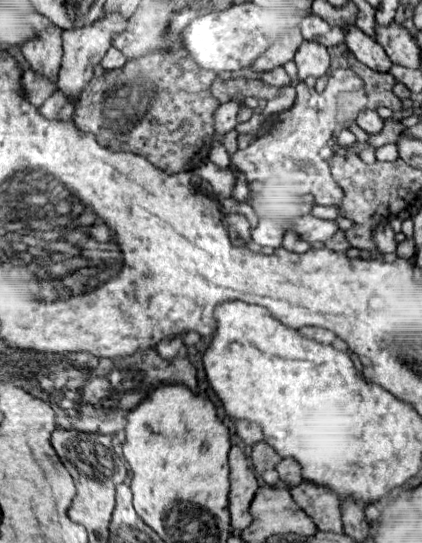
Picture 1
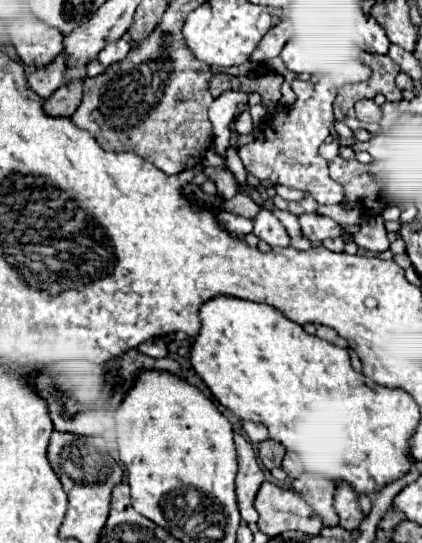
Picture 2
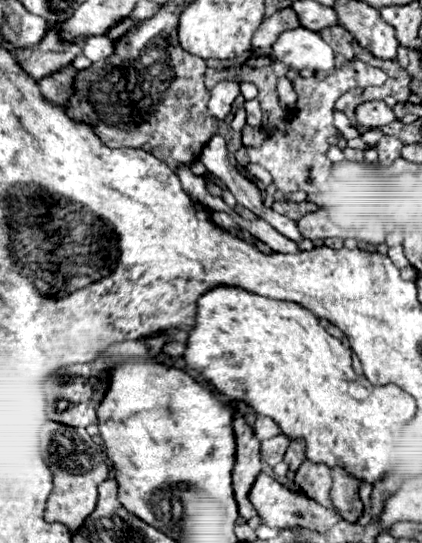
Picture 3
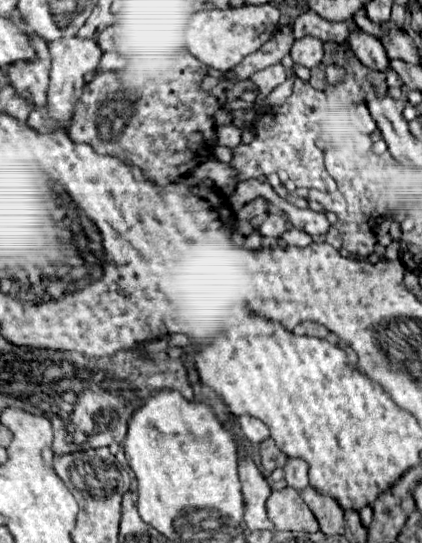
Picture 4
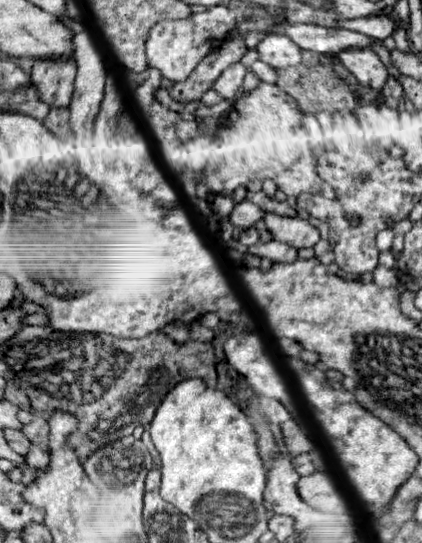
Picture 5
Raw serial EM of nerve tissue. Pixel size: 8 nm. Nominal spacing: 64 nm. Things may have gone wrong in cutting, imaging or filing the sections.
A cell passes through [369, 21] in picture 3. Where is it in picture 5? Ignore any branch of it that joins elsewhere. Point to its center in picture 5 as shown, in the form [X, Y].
[365, 66]

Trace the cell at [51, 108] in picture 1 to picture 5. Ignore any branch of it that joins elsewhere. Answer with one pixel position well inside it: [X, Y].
[59, 120]

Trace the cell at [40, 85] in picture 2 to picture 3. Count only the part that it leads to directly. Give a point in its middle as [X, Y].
[51, 54]

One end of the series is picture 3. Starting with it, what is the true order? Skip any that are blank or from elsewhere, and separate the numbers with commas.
3, 2, 1, 4, 5

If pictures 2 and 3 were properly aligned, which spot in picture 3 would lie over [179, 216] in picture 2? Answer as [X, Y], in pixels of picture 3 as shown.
[186, 211]

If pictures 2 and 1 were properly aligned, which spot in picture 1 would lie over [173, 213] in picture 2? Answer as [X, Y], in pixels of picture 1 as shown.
[175, 208]

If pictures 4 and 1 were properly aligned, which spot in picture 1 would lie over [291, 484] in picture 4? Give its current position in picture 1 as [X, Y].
[282, 486]

